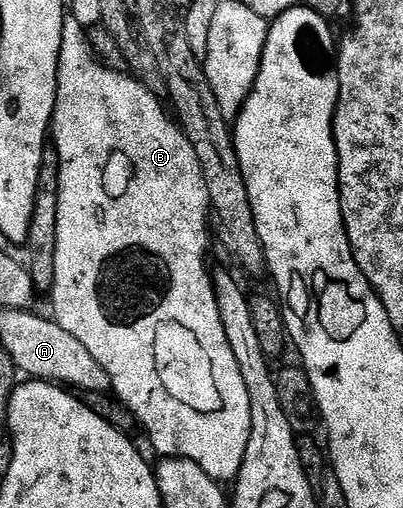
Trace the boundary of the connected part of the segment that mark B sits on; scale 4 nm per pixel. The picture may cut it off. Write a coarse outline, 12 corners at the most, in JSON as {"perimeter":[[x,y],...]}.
{"perimeter":[[64,21],[53,318],[163,458],[238,477],[209,190]]}

